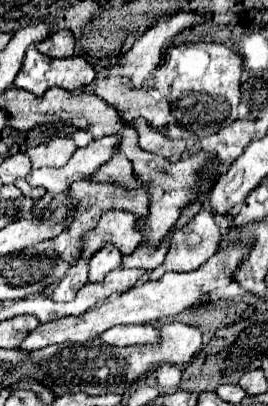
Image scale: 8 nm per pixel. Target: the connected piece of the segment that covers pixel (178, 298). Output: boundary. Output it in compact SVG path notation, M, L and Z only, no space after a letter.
M244 240L244 242L236 242L234 246L230 246L226 252L218 250L208 262L204 262L198 270L194 272L186 272L186 274L176 274L176 272L168 272L166 276L162 276L160 280L148 280L146 284L134 286L130 290L126 290L124 294L110 298L102 304L98 304L96 308L86 310L80 316L64 316L60 320L52 320L46 324L38 324L38 328L34 328L26 340L18 346L18 350L22 352L36 352L44 346L50 344L62 344L62 342L90 342L96 336L100 336L102 332L106 332L112 326L118 324L146 324L146 322L154 322L154 320L162 320L162 318L170 318L176 316L178 312L190 308L194 302L200 300L202 294L226 286L232 282L234 278L234 270L240 264L240 256L244 256L244 252L248 252L252 240Z

